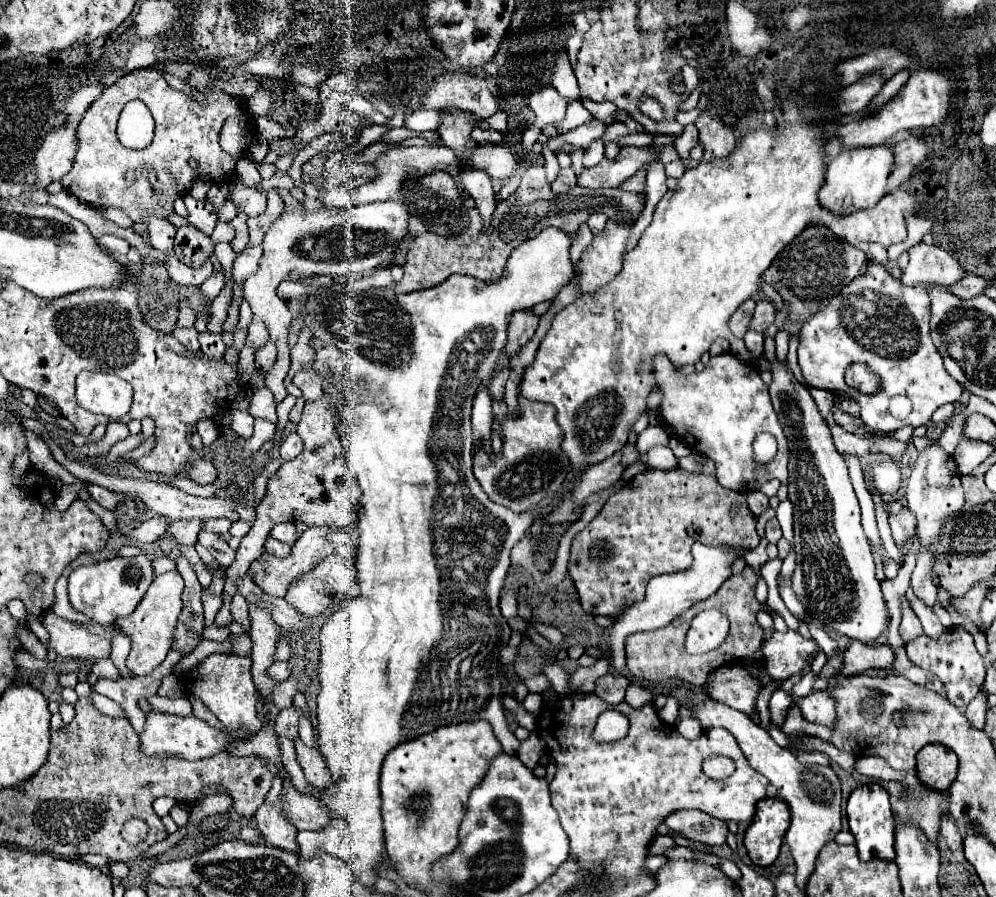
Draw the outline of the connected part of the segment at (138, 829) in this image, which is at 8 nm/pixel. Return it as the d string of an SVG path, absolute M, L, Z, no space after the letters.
M132 818L123 826L123 836L129 843L138 844L147 836L148 830L148 825L143 820Z

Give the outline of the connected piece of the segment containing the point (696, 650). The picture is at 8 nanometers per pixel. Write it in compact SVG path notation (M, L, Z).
M703 610L699 612L691 628L685 636L685 652L687 654L703 654L709 650L715 650L729 632L729 620L719 610Z

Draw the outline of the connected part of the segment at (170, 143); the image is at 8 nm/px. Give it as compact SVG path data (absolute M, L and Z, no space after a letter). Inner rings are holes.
M163 66L141 68L135 72L129 72L123 78L119 78L115 84L111 84L103 90L101 98L97 98L89 106L89 110L85 112L85 116L81 120L79 150L77 150L71 172L65 174L65 178L61 180L63 188L69 194L77 196L79 200L83 200L91 206L97 206L97 208L119 206L135 222L141 222L143 208L165 218L167 210L173 208L173 200L177 196L183 196L189 190L189 186L193 184L193 178L205 176L207 182L227 180L231 176L231 172L235 170L237 160L231 160L231 156L225 154L221 150L221 146L217 144L219 130L229 116L241 116L241 118L249 120L249 114L243 108L241 100L237 100L237 96L229 96L221 90L207 86L209 80L213 80L211 68L207 68L207 70L193 68L191 74L187 76L187 84L193 84L193 88L197 88L201 94L209 96L207 106L201 106L195 98L171 88L165 82L165 78L161 76L161 68ZM129 100L145 102L145 106L151 110L151 114L155 118L155 138L153 138L151 146L145 150L129 150L117 142L117 134L115 134L117 118L119 118L121 108ZM189 158L195 158L201 164L199 170L191 170L191 166L187 164ZM145 164L149 164L155 170L157 180L163 184L163 190L169 196L167 210L157 206L157 202L153 200L153 192L151 192L151 184L147 180ZM129 168L135 170L135 174L137 174L135 184L125 182L125 172Z

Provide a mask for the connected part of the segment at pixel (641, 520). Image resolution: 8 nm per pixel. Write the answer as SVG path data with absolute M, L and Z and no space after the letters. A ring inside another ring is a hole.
M681 468L675 470L645 470L639 472L631 482L617 490L601 508L601 512L575 534L571 542L571 558L567 564L569 576L575 582L581 606L589 614L617 616L625 606L645 600L645 586L653 576L683 572L693 564L691 546L693 542L703 542L707 546L727 546L727 548L755 548L759 544L759 534L755 530L757 518L747 508L747 498L741 492L725 490L715 476L695 474Z

